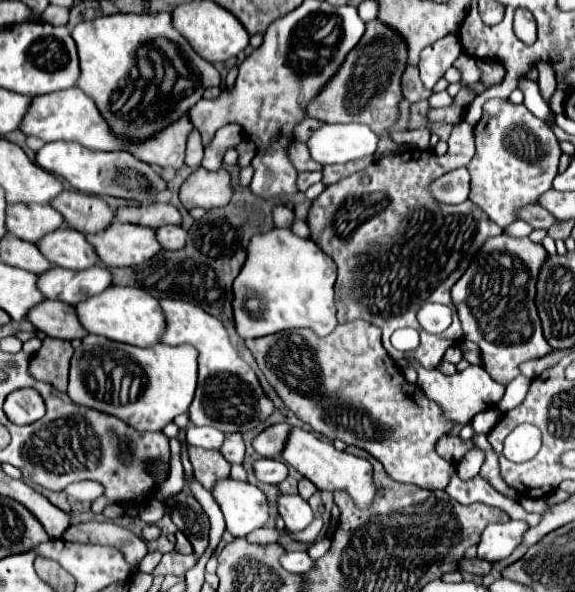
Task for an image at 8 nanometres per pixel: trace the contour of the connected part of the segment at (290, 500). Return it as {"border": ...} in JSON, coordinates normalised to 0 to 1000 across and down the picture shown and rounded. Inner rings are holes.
{"border":[[[487,836],[483,863],[504,900],[522,900],[546,880],[546,863],[522,836]]]}

